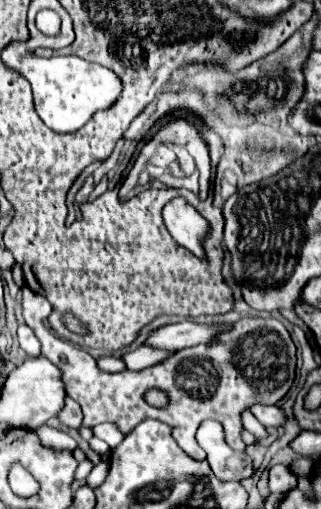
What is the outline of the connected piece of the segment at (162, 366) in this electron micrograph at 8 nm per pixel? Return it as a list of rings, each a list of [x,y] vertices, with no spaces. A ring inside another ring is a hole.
[[[240,319],[234,323],[230,335],[222,335],[212,345],[188,347],[184,351],[176,351],[166,361],[144,371],[122,373],[102,371],[88,351],[64,339],[58,339],[46,323],[36,327],[34,333],[40,339],[42,355],[46,353],[46,357],[56,367],[60,367],[68,397],[80,403],[86,427],[108,421],[118,425],[122,433],[128,433],[144,419],[158,419],[170,425],[176,443],[192,459],[206,457],[206,453],[194,439],[194,433],[204,419],[220,421],[226,431],[226,443],[236,451],[244,451],[244,427],[240,419],[242,411],[246,411],[254,403],[264,401],[266,395],[260,387],[276,387],[276,393],[272,397],[276,399],[274,403],[278,403],[290,391],[296,377],[296,347],[290,339],[288,329],[282,323],[276,323],[276,319]],[[150,389],[162,389],[168,395],[168,405],[148,405],[144,395]]]

